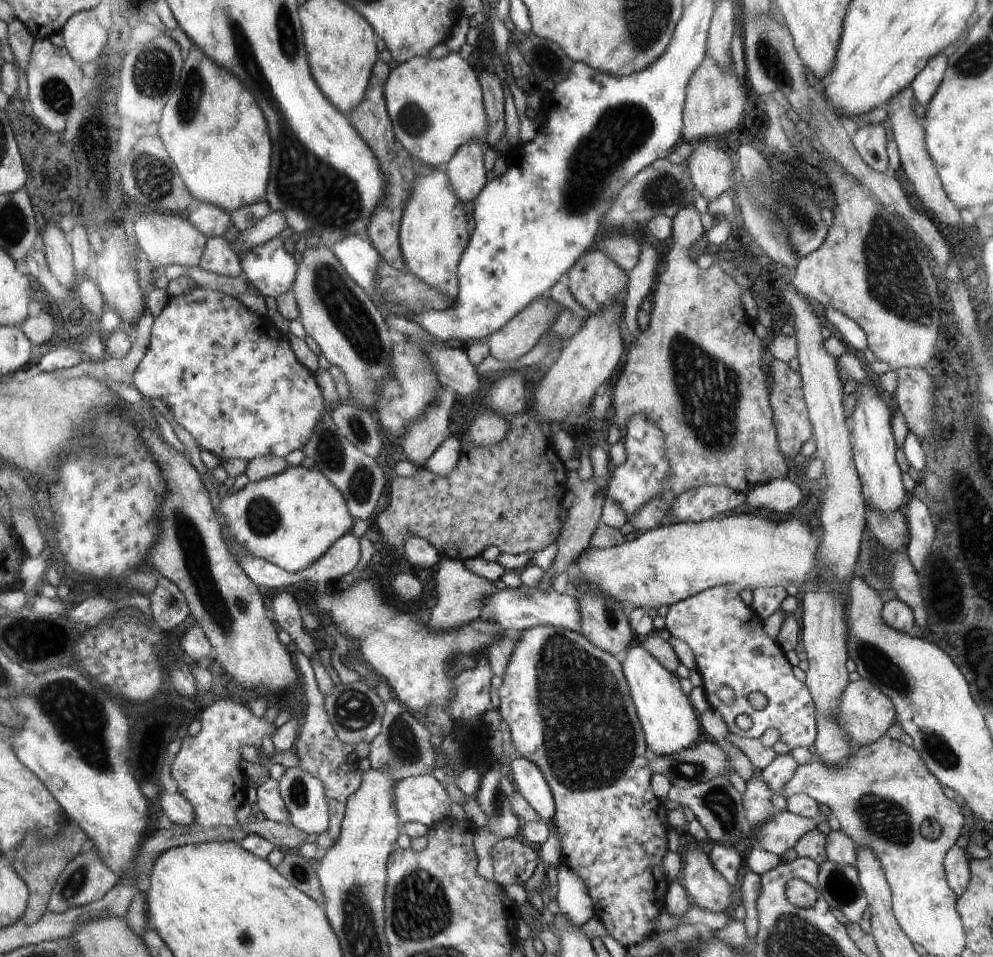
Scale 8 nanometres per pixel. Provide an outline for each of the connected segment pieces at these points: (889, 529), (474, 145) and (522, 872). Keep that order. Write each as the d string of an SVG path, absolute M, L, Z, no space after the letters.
M865 508L865 518L868 530L884 548L888 548L888 550L907 548L908 524L904 520L903 512L896 510L896 512L880 514L872 508Z
M474 140L466 142L443 167L460 204L474 202L487 184L482 145Z
M506 838L496 844L492 850L494 882L502 888L517 884L524 886L539 866L539 855L530 846L521 844L520 838Z

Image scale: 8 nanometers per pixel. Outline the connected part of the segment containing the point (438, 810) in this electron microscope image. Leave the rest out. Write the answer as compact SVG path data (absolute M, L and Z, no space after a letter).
M432 775L396 782L392 804L400 824L416 822L430 828L450 817L451 798Z

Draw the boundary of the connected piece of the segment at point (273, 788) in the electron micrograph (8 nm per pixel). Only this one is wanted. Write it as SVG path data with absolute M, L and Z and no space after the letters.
M270 779L258 787L258 802L253 806L256 812L264 814L266 819L288 825L290 816L280 796L278 781Z

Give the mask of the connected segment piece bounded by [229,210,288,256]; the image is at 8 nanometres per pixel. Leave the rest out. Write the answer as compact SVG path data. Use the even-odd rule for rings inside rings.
M269 212L262 220L256 222L254 228L250 230L242 230L241 240L236 246L231 244L231 250L238 256L239 252L250 252L256 246L262 246L272 238L276 238L280 232L288 228L286 226L286 218L282 212Z

